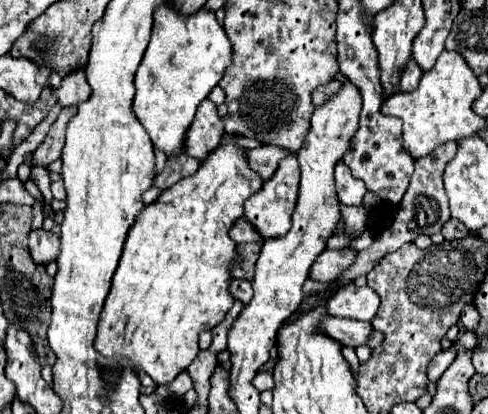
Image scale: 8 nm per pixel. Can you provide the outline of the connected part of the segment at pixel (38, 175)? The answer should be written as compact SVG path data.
M33 166L31 168L31 178L33 178L33 182L37 184L37 188L41 190L41 194L43 194L43 198L45 198L45 202L49 204L51 202L51 180L49 180L49 170L47 168L39 168L39 166Z

